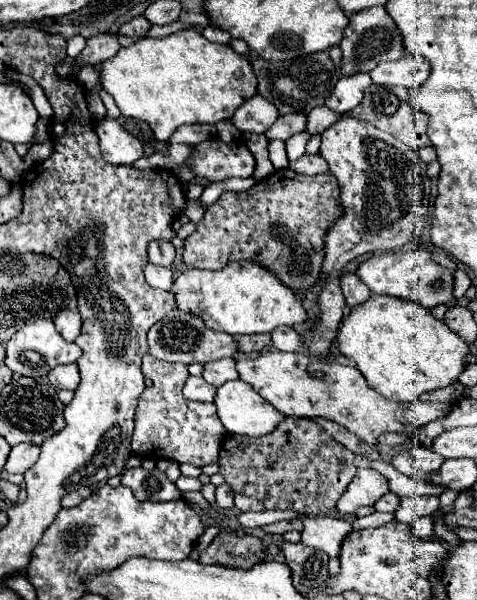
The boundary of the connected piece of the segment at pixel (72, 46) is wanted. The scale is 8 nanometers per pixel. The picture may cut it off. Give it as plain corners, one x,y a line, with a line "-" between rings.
75,35
75,37
71,37
71,39
67,41
67,55
69,55
71,59
75,59
83,49
85,49
85,37

